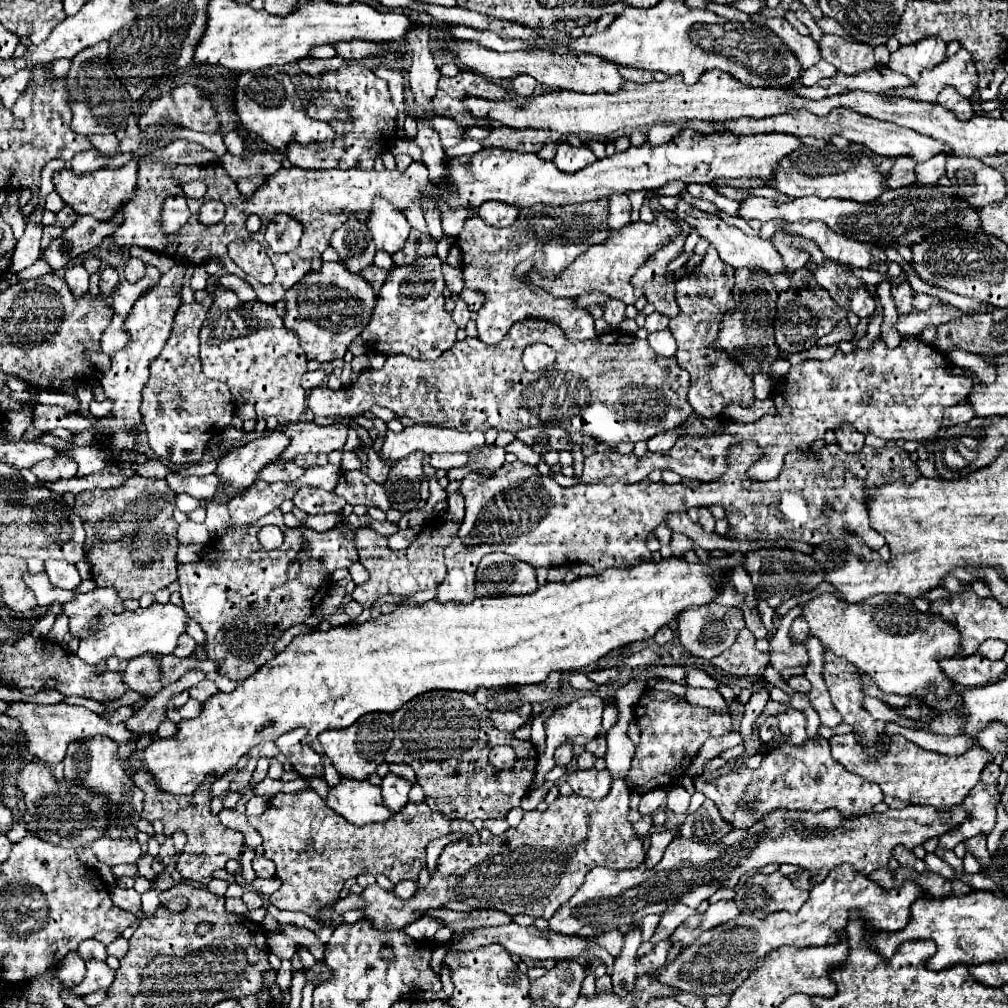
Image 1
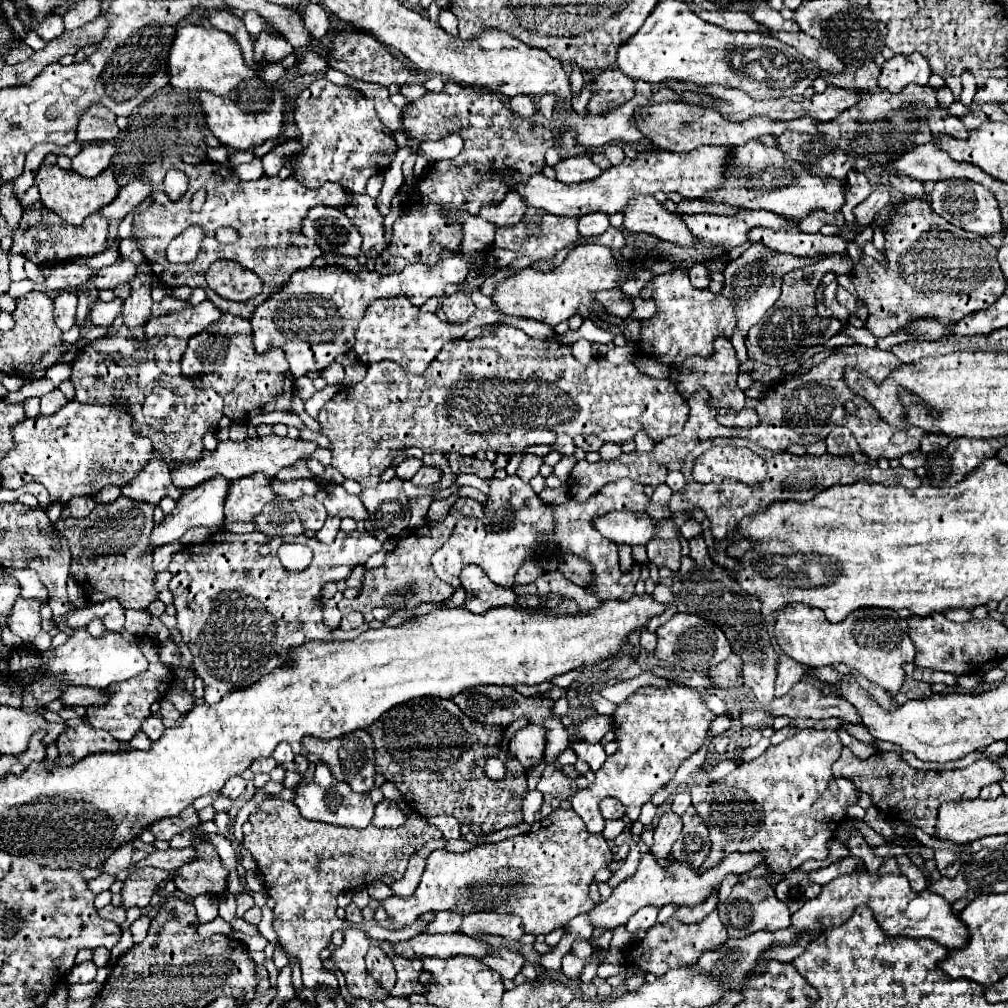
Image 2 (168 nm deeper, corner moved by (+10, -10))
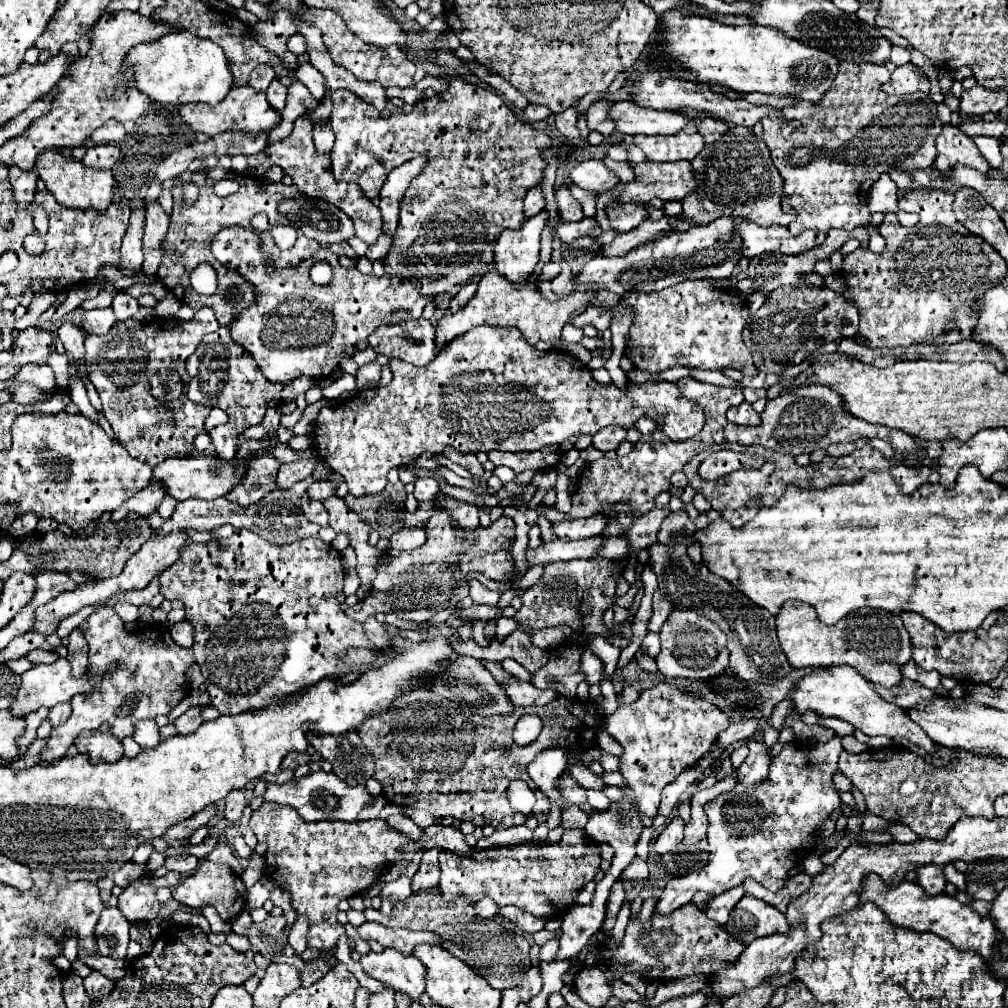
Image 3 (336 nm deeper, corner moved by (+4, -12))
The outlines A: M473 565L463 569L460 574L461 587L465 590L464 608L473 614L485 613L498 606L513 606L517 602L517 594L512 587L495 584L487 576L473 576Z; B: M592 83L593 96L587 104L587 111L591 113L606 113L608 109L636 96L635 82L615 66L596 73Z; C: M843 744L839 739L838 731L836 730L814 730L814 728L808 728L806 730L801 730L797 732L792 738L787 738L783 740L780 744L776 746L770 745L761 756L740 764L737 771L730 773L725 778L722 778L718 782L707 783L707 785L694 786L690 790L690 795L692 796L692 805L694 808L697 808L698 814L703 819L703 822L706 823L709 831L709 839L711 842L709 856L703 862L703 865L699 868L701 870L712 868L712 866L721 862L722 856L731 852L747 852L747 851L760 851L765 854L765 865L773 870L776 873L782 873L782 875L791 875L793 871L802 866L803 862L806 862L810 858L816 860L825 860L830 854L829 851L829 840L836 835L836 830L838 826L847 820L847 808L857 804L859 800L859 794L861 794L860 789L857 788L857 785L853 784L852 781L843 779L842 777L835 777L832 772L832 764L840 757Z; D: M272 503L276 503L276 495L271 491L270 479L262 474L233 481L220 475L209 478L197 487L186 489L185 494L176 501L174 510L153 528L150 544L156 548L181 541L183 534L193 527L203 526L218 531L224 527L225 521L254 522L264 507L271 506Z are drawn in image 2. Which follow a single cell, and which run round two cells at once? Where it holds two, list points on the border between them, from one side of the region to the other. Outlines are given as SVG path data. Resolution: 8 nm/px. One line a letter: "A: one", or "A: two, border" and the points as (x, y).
A: one
B: one
C: one
D: two, border (231, 480), (223, 504), (223, 515), (226, 520)

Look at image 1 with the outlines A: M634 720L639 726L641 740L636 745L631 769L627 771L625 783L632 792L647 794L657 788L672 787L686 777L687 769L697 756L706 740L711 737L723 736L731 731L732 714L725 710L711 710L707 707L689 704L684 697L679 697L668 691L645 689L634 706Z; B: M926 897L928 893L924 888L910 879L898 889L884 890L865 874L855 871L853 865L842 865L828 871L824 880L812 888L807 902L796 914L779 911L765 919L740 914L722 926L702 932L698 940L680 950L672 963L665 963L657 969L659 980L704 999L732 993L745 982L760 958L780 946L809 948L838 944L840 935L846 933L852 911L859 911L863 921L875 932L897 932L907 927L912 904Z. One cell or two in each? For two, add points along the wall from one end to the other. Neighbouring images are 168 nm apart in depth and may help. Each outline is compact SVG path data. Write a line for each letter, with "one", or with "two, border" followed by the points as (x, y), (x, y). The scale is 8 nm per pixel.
A: one
B: one

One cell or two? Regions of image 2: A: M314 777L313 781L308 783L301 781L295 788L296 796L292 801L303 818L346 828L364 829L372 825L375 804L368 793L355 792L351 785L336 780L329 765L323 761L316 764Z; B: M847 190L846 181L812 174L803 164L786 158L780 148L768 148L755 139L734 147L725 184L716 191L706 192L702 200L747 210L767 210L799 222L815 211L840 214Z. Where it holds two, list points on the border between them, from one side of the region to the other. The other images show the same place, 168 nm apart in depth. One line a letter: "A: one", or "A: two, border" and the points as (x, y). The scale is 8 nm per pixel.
A: one
B: one

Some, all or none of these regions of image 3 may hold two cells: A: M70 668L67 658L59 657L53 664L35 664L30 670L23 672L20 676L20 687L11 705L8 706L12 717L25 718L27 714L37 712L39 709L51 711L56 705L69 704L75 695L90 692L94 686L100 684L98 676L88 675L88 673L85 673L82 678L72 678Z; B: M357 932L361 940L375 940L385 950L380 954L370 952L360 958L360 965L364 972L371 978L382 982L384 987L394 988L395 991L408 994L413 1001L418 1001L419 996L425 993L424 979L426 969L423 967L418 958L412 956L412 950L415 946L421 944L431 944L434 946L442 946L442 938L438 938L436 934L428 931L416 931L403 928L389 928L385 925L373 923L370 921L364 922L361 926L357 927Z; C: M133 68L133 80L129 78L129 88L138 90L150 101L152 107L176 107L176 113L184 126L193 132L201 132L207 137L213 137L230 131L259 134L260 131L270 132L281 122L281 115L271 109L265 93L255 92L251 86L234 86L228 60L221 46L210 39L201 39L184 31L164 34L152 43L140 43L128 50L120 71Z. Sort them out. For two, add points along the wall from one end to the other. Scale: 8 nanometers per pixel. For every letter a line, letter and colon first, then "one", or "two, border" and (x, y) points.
A: one
B: two, border (385, 949), (396, 949), (401, 953), (411, 956)
C: two, border (234, 87), (217, 103), (207, 104), (198, 102), (179, 104), (176, 107)

